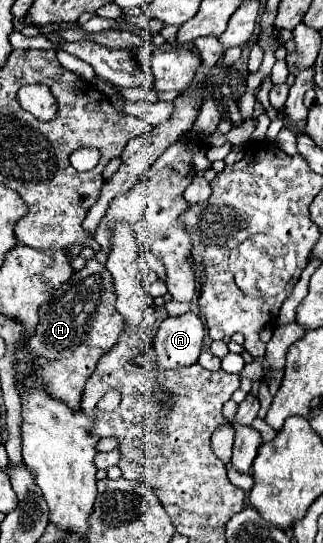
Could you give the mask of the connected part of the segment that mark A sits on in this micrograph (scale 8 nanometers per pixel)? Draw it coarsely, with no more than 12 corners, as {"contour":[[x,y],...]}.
{"contour":[[167,317],[155,337],[155,365],[197,363],[205,323]]}

